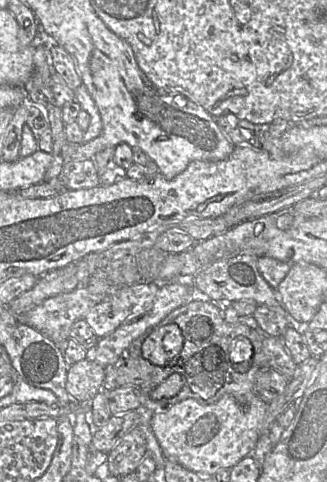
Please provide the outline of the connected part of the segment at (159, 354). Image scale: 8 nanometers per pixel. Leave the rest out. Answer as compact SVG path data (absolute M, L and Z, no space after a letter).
M176 324L156 325L154 330L142 343L143 356L155 365L166 366L177 357L183 348L183 335Z

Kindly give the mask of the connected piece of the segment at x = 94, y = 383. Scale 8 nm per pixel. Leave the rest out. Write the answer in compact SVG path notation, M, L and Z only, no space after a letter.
M88 358L69 365L66 389L76 402L90 402L102 389L105 368Z

